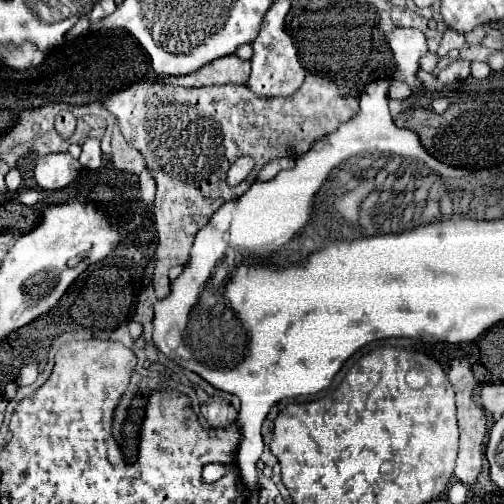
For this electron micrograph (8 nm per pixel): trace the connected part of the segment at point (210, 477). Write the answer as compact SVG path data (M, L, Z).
M220 463L207 464L202 471L203 480L206 483L213 483L226 473L226 466Z

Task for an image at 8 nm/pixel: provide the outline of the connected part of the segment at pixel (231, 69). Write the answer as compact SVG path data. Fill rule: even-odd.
M236 54L222 56L214 62L210 62L200 72L192 72L190 76L178 76L178 78L164 78L168 84L178 86L210 86L210 84L246 84L250 76L250 62L238 58Z

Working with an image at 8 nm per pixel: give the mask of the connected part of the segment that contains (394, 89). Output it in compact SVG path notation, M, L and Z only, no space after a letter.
M394 80L392 84L390 84L390 90L388 90L388 98L398 98L398 100L406 100L408 96L412 94L412 90L404 84L404 82L400 82L400 80Z

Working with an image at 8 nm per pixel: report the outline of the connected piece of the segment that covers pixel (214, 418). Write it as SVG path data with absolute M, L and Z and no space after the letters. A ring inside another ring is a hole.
M218 396L208 398L200 406L200 410L202 410L202 416L204 416L206 424L212 426L212 428L224 428L226 424L232 424L238 418L236 408L230 402L218 398Z

